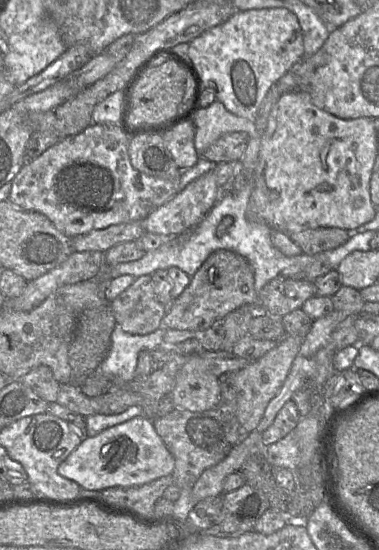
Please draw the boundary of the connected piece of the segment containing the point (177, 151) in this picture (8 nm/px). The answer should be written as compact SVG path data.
M192 120L180 123L162 137L179 169L185 170L196 164L200 155L194 144L195 126Z

